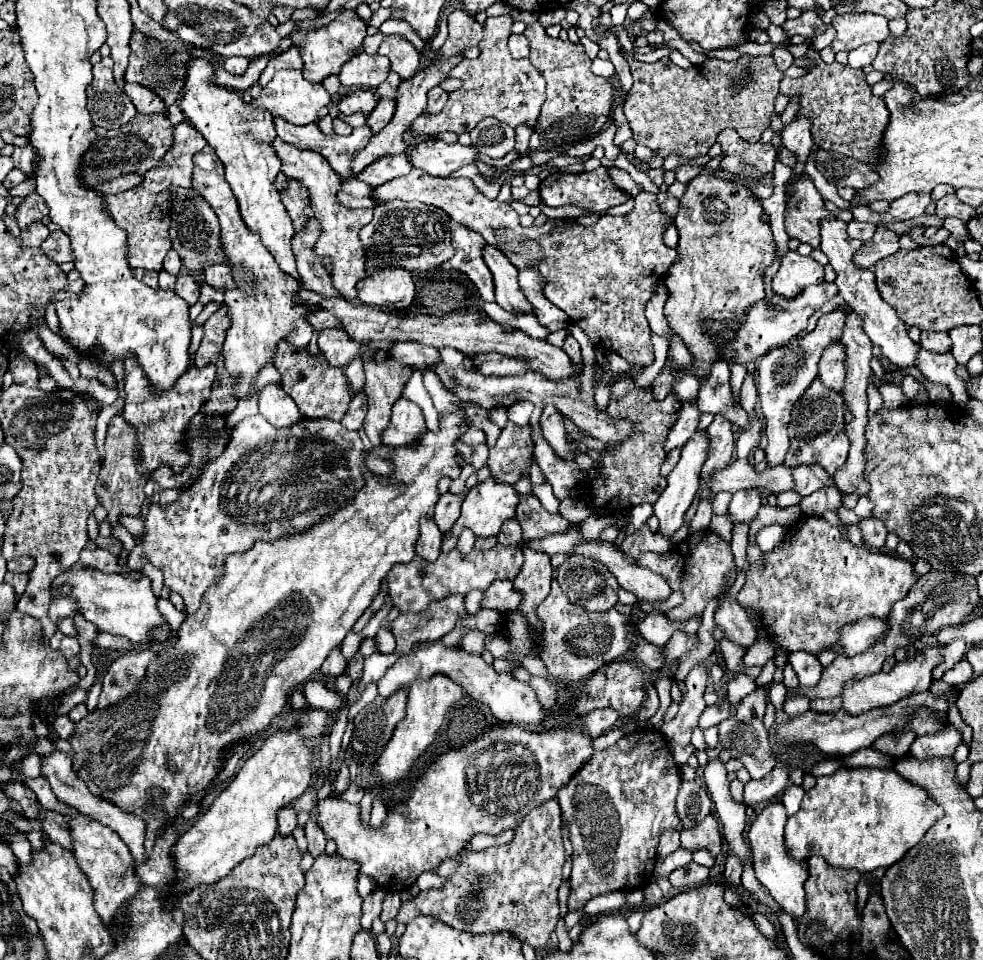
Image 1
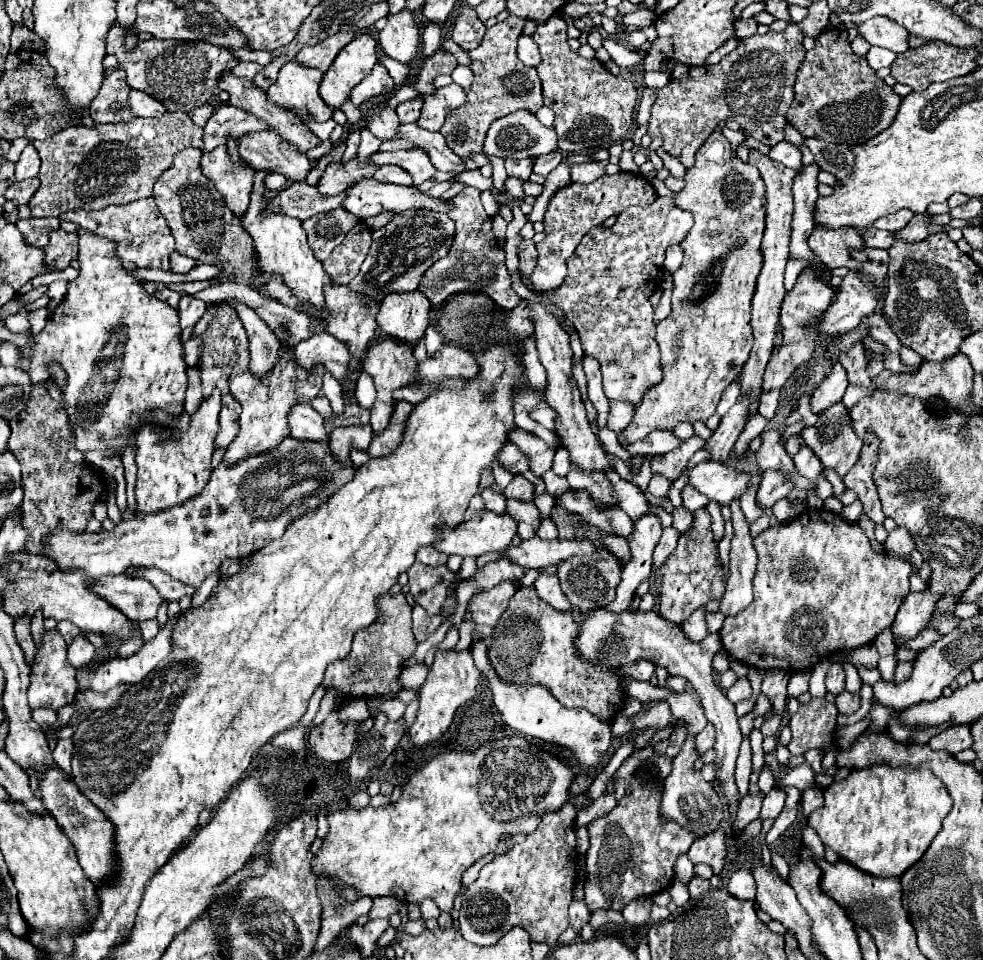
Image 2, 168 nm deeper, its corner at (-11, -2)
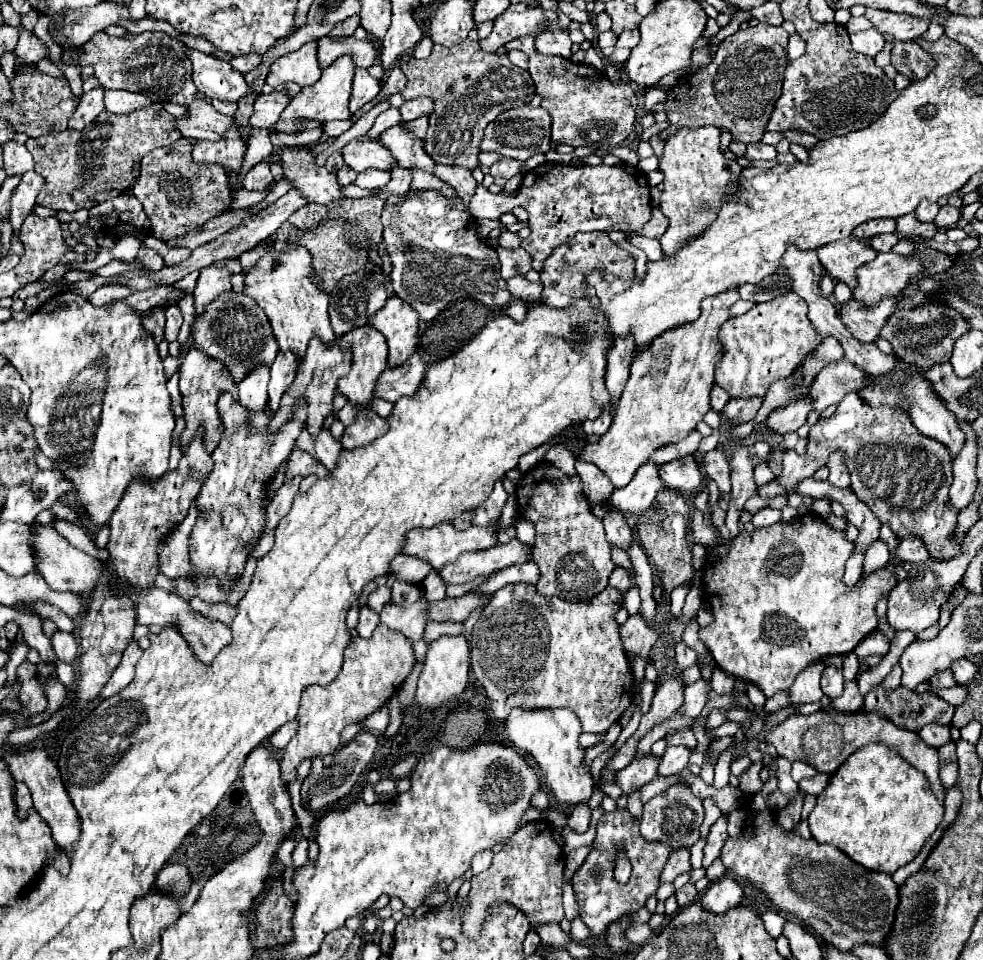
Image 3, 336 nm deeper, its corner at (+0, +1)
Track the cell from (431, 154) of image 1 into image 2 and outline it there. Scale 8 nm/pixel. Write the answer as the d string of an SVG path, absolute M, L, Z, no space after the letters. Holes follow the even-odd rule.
M397 150L397 152L375 152L369 156L369 164L381 166L381 164L395 164L409 172L413 176L415 186L423 184L423 180L429 180L437 170L427 160L427 152L423 150Z

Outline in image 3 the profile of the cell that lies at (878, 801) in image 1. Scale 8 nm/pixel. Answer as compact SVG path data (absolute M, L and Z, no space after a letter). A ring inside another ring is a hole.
M866 745L830 775L830 783L818 795L808 823L818 843L840 847L862 867L892 875L920 853L942 817L944 805L932 795L924 773L912 769L886 745Z

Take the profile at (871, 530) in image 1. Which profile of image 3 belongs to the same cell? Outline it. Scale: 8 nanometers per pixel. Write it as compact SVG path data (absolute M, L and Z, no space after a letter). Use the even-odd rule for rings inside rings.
M916 537L900 539L894 555L900 561L926 561L930 557L928 551L924 549L924 543L920 539L916 539Z

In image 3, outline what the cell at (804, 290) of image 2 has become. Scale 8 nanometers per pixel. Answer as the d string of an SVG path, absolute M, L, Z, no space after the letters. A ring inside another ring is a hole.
M794 291L754 305L748 313L730 317L720 329L724 359L716 367L716 385L732 399L764 395L776 379L788 377L796 365L820 343L820 333L808 321L808 305Z

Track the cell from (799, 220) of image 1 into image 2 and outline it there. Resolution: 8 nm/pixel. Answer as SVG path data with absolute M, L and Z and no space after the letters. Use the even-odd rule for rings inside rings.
M815 228L809 236L811 250L823 260L823 264L833 270L845 266L849 270L859 268L861 262L851 258L851 250L863 250L865 242L855 228L841 228L841 230L827 230Z

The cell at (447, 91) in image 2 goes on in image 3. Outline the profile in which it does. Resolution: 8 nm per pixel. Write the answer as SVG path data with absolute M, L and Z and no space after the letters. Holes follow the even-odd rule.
M418 117L418 119L410 121L408 127L410 127L410 131L412 131L416 137L424 139L424 137L426 137L426 131L428 131L428 117Z

